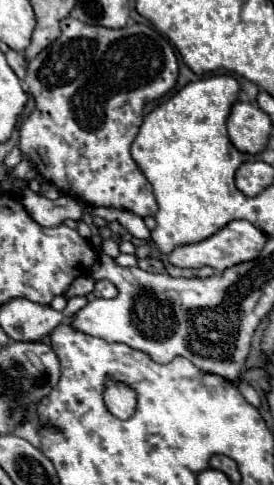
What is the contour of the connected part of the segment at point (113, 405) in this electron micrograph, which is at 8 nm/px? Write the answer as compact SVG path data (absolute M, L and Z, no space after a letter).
M111 384L105 392L105 404L113 416L123 420L135 410L135 392L127 392L127 388L115 388L115 384Z

